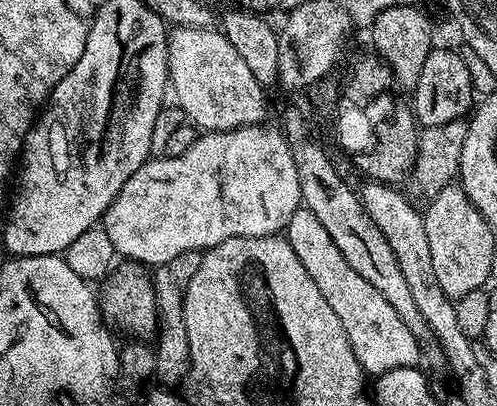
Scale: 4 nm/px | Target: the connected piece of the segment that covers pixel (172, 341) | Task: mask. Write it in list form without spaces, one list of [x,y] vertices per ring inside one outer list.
[[[188,251],[179,253],[179,257],[171,257],[171,261],[156,264],[152,268],[151,278],[155,289],[155,305],[157,306],[157,330],[155,332],[155,369],[156,382],[165,389],[177,389],[180,383],[186,382],[189,373],[189,346],[187,345],[187,321],[183,321],[183,305],[187,285],[191,285],[191,277],[199,269],[202,252]]]

